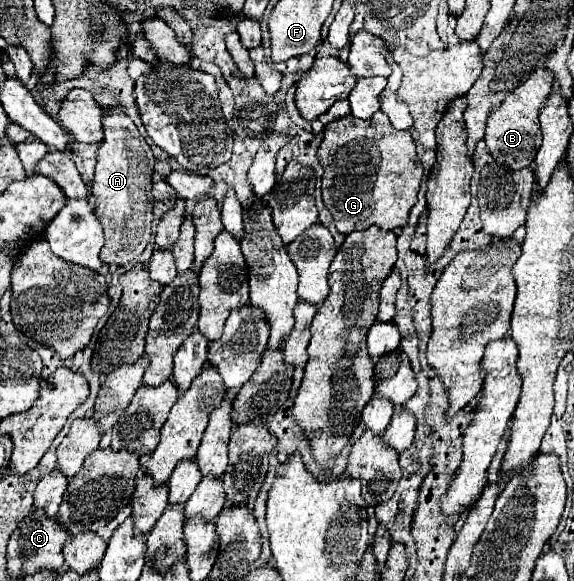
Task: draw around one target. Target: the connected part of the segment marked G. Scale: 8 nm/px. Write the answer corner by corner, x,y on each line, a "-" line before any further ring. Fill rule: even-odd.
376,111
368,121
352,115
340,117
324,127
316,155
324,169
322,199
340,233
348,235
370,225
394,231
408,223
408,211
416,203
422,179
422,163
416,157
410,131
396,131
382,111

